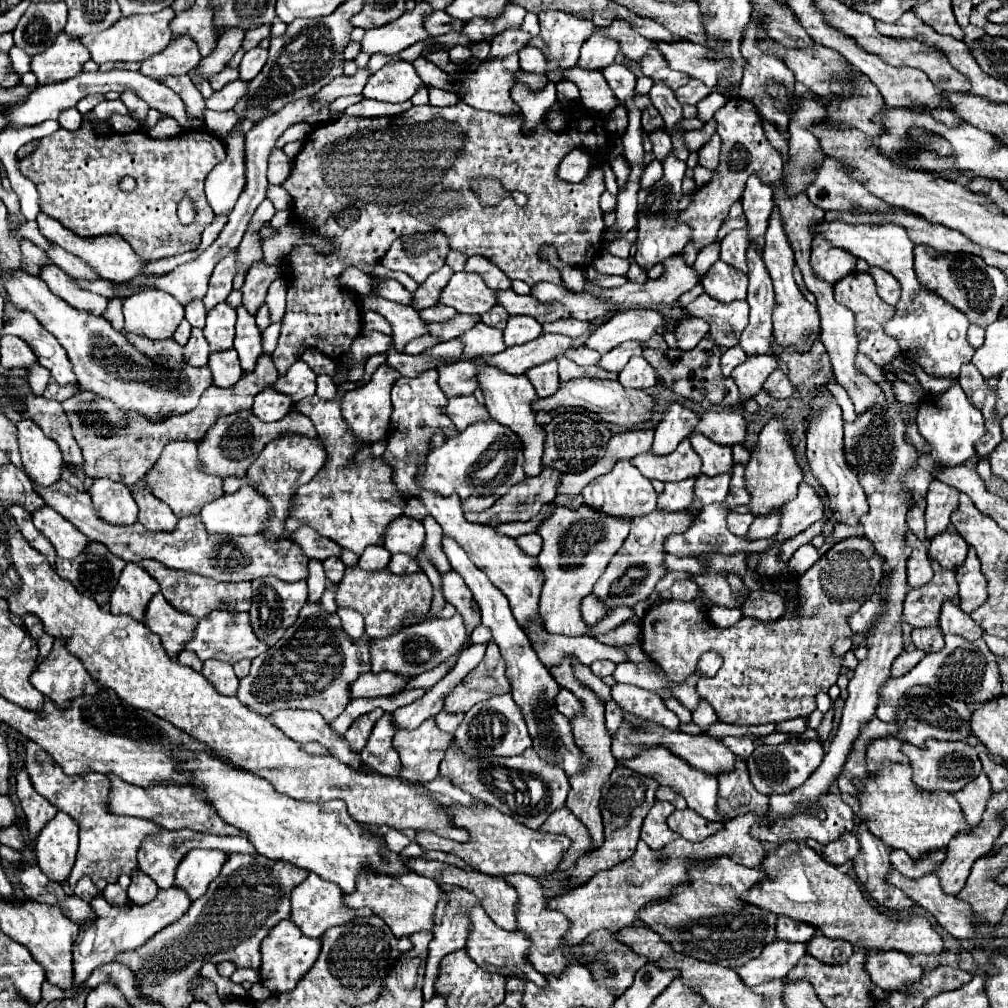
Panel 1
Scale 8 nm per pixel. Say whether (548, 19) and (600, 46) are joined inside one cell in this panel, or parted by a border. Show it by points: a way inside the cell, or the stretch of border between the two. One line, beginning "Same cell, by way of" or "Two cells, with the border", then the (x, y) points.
Two cells, with the border (577, 66), (581, 55), (582, 45), (594, 34), (594, 31), (597, 28)

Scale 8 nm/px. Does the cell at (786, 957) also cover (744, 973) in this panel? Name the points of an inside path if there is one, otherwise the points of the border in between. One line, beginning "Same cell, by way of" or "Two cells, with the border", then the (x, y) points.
Same cell, by way of (779, 964)

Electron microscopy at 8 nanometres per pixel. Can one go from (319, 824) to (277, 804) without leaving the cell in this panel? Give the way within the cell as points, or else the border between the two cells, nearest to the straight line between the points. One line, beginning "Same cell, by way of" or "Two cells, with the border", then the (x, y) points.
Same cell, by way of (296, 821)

